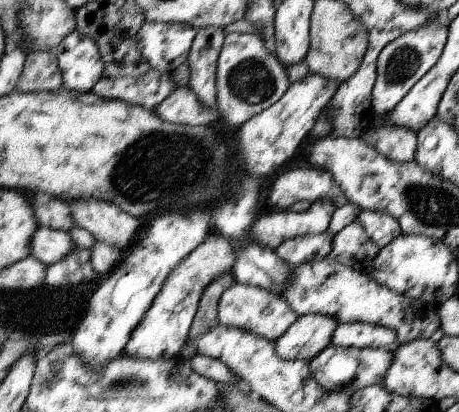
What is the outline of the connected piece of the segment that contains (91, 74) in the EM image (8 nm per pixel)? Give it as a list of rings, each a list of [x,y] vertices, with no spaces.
[[[77,30],[59,43],[55,53],[65,90],[91,92],[95,83],[104,75],[104,61],[97,42]]]

